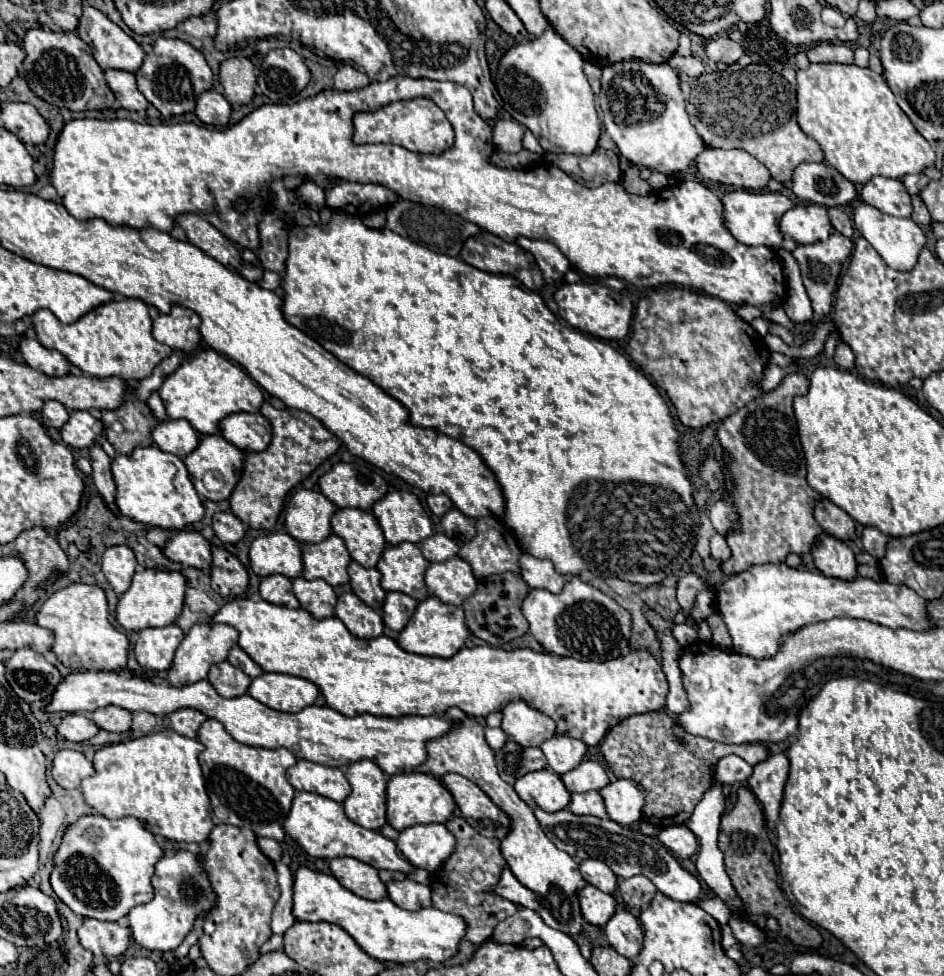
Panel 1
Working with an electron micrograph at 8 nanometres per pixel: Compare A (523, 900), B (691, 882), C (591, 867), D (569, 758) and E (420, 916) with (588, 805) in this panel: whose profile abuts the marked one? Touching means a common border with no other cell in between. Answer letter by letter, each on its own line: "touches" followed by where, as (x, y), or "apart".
A: apart
B: touches (586, 815)
C: apart
D: apart
E: apart

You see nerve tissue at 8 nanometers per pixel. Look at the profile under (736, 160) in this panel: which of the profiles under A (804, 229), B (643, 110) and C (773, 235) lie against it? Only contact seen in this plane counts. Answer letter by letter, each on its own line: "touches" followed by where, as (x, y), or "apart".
A: apart
B: touches (699, 153)
C: touches (750, 189)

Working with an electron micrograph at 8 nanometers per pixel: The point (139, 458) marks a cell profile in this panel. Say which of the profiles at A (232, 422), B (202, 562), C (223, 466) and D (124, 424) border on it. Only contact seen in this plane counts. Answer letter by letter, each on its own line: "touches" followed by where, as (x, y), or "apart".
A: apart
B: touches (182, 529)
C: touches (191, 480)
D: touches (135, 448)

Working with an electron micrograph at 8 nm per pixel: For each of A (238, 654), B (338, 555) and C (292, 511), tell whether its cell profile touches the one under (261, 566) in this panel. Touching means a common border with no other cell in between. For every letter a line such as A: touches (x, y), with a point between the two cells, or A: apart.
A: apart
B: touches (301, 559)
C: touches (291, 535)

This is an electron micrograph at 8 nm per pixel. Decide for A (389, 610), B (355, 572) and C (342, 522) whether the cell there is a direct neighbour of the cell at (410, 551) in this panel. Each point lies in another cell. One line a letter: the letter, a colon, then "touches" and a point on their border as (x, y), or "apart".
A: touches (405, 594)
B: touches (380, 580)
C: touches (380, 556)

